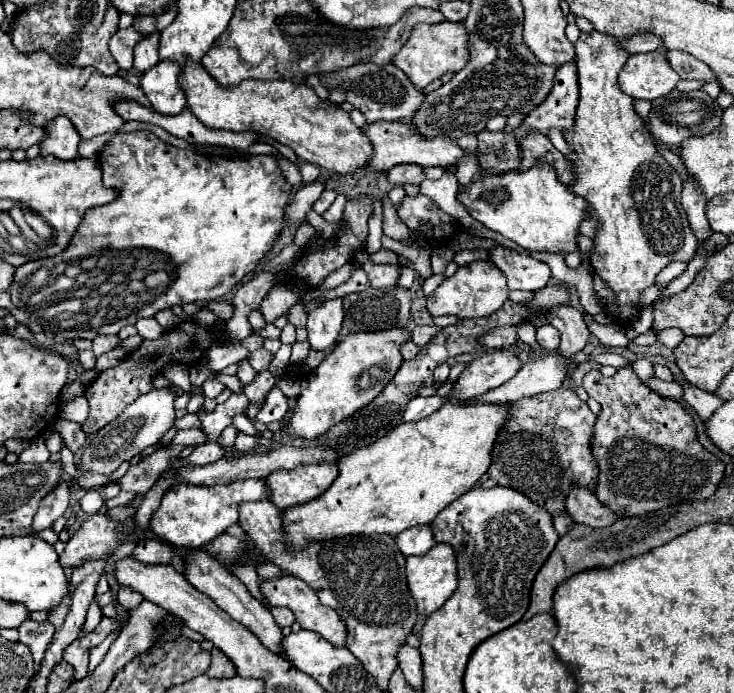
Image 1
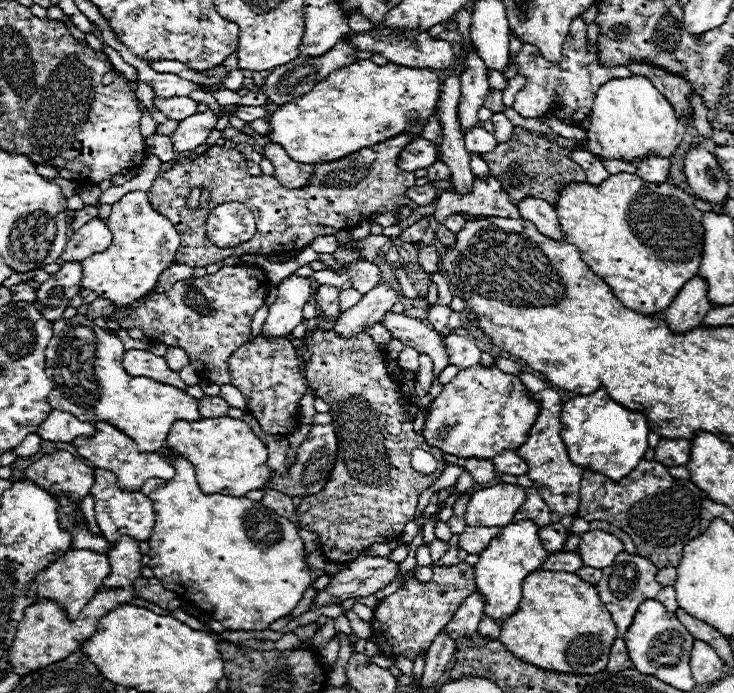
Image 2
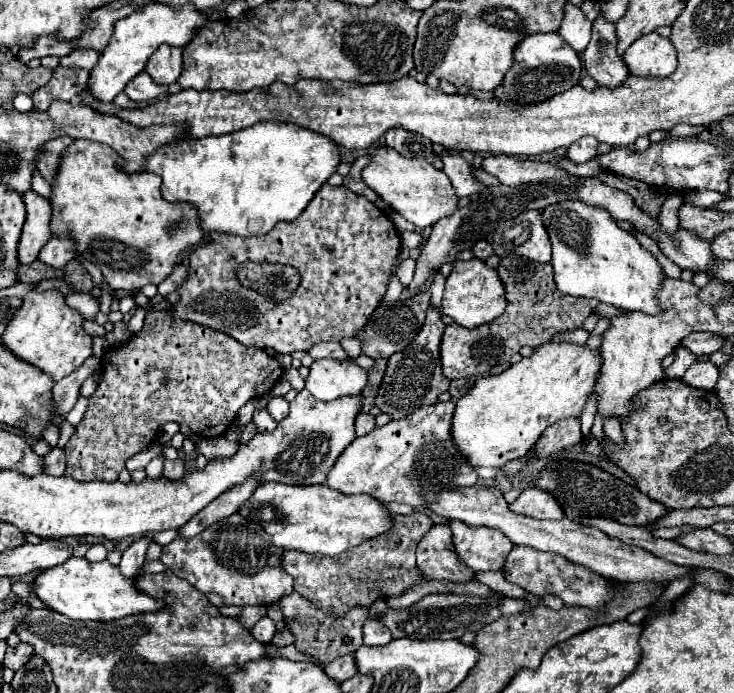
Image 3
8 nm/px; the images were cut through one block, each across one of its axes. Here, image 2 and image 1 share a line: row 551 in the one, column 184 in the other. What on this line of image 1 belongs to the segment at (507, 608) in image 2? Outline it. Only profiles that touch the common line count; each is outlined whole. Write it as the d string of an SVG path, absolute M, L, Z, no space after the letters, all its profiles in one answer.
M244 480L228 486L188 486L176 484L162 498L160 508L154 512L150 520L150 530L162 540L172 542L174 546L200 548L210 540L218 538L232 524L238 524L238 508L242 502L258 502L268 500L270 492L266 482L262 480Z

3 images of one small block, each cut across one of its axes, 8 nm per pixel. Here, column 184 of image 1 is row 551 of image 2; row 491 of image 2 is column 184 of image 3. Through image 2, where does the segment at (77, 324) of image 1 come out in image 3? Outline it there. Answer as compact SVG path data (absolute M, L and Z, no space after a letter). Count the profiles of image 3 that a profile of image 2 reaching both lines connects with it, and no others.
M256 122L240 132L200 138L200 142L176 142L158 148L146 162L146 170L162 178L162 196L168 202L190 202L200 212L206 232L230 232L238 236L260 236L270 232L276 222L294 220L308 206L314 194L338 170L340 150L336 142L322 134L312 134L290 122Z

